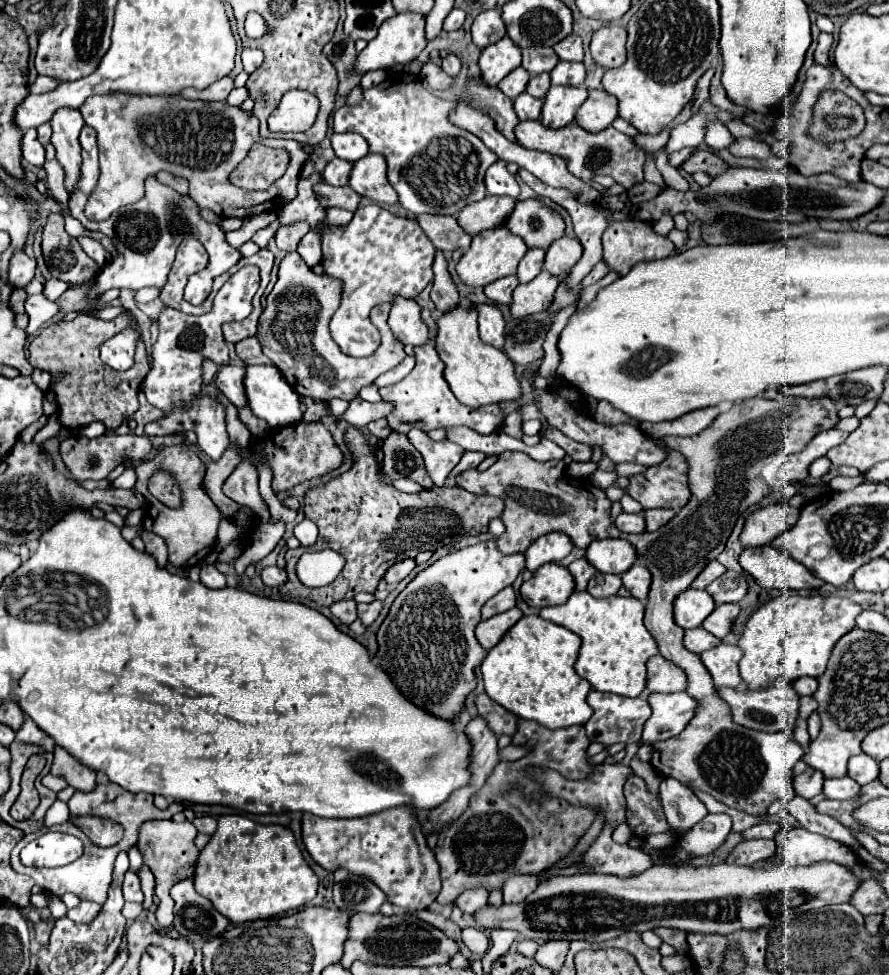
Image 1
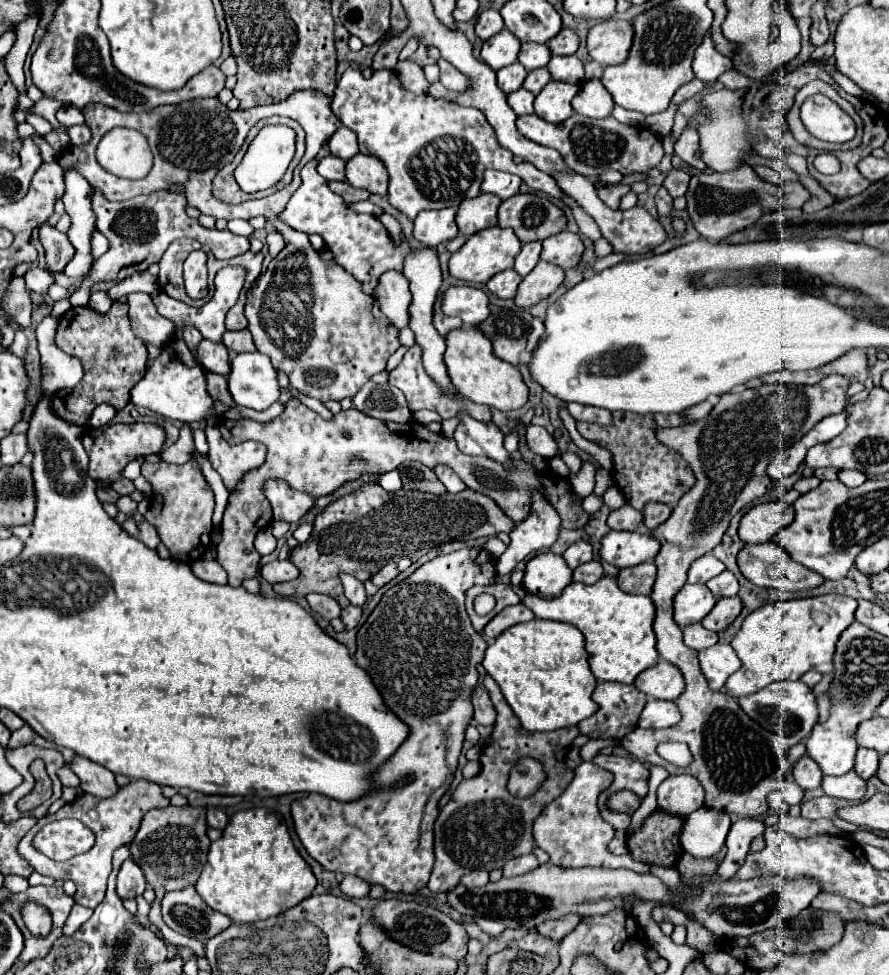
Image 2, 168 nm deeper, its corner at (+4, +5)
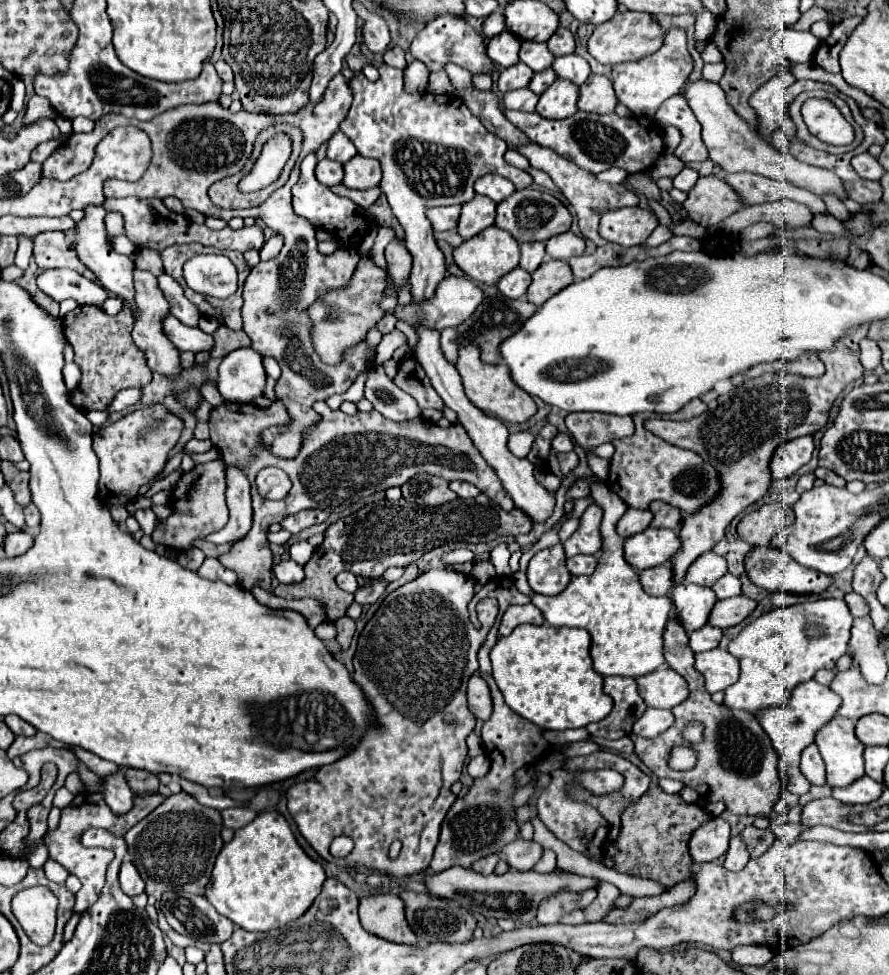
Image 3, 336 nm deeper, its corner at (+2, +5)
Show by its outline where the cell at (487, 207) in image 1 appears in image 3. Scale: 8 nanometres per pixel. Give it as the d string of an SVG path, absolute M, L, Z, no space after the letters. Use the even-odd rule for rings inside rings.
M476 195L472 201L462 205L458 221L460 237L470 239L478 235L482 229L494 225L494 217L496 217L496 203L492 199L486 199L484 195Z

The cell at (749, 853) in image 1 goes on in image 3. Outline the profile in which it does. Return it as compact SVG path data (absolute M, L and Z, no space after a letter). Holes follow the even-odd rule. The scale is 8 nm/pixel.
M752 825L746 827L740 833L740 837L744 839L744 845L748 847L748 853L750 853L752 859L754 857L760 857L772 845L772 841L774 841L774 833L766 831L766 829L756 829Z

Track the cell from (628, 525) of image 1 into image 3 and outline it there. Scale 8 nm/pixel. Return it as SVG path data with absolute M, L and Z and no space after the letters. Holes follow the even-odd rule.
M628 509L624 513L624 517L618 521L618 535L632 537L632 535L644 531L650 525L652 517L654 515L648 509L644 509L644 511L642 509Z

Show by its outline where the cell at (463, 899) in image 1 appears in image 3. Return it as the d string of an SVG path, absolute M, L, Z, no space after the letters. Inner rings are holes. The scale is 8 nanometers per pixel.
M500 853L498 855L488 855L486 859L478 859L478 863L474 863L472 869L478 871L478 873L482 873L482 875L490 875L494 871L494 867L496 867L498 861L500 861Z

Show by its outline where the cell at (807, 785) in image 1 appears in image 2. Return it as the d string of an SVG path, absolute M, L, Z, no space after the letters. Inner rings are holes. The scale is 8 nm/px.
M808 755L800 757L798 763L792 767L792 777L804 791L818 789L822 783L822 771Z

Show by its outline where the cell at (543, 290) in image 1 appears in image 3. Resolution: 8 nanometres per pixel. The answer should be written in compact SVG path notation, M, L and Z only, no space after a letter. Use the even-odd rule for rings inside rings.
M550 259L532 273L532 285L526 291L526 299L536 307L540 307L544 301L548 301L552 295L556 295L572 281L574 277L572 277L570 265L566 261Z

